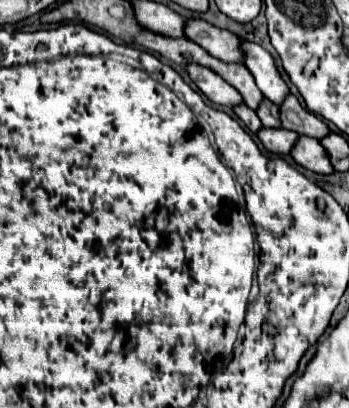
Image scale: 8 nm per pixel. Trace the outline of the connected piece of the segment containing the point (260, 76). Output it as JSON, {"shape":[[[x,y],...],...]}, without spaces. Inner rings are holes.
{"shape":[[[241,40],[241,52],[245,52],[245,66],[253,74],[257,88],[263,92],[263,96],[279,106],[289,92],[285,80],[281,78],[281,72],[275,66],[273,56],[265,48],[249,40]]]}

